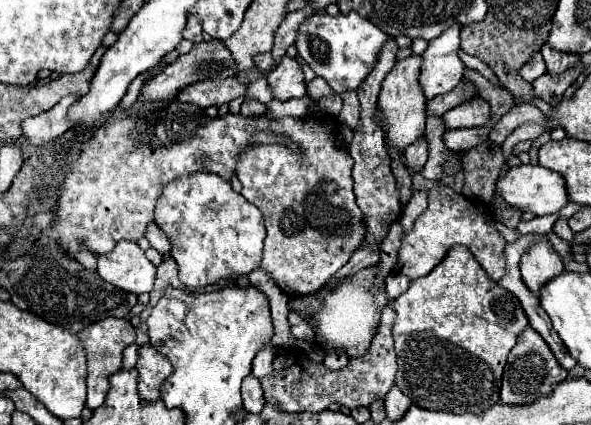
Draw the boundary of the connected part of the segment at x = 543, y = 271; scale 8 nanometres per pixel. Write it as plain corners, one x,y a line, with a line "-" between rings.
539,242
525,250
521,258
521,278
525,286
539,298
543,286
551,282
551,278
565,272
561,258
547,242

